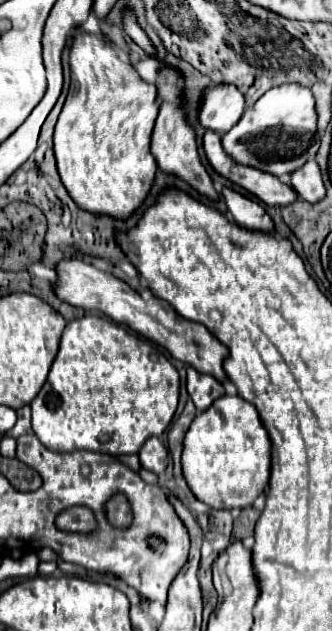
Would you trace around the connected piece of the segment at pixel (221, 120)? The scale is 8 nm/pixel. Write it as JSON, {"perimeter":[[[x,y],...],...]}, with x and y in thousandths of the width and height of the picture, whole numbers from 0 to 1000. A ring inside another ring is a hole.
{"perimeter":[[[657,135],[614,144],[602,195],[620,204],[687,211],[735,182],[735,151],[705,135]]]}

